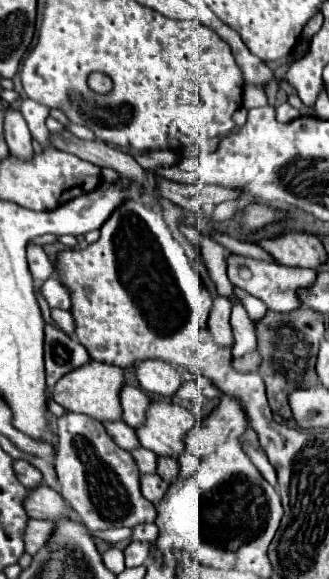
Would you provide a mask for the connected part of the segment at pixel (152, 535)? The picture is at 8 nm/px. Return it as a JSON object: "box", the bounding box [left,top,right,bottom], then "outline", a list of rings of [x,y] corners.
{"box":[132,524,158,556],"outline":[[[138,524],[138,526],[134,526],[132,540],[150,542],[152,544],[152,556],[156,556],[156,546],[154,546],[156,536],[158,536],[158,526],[156,524]]]}

